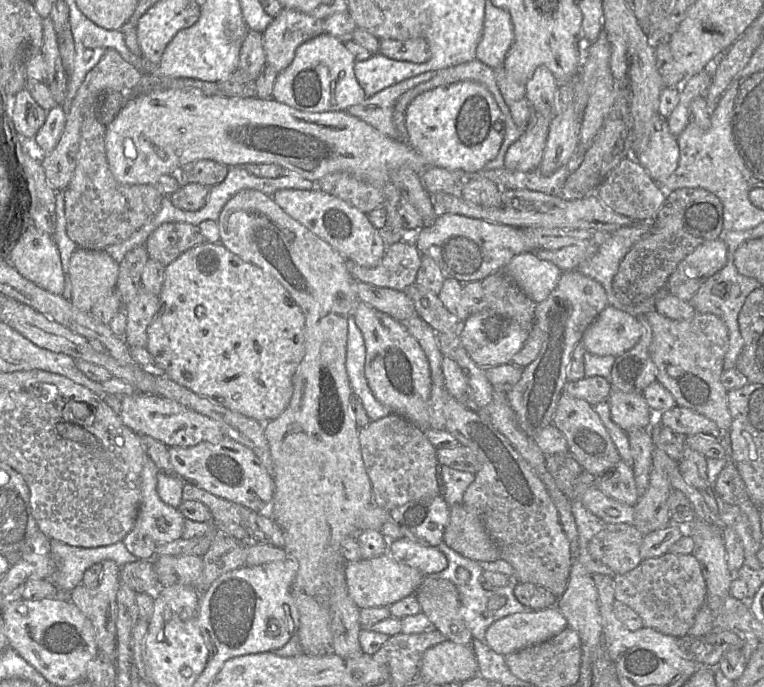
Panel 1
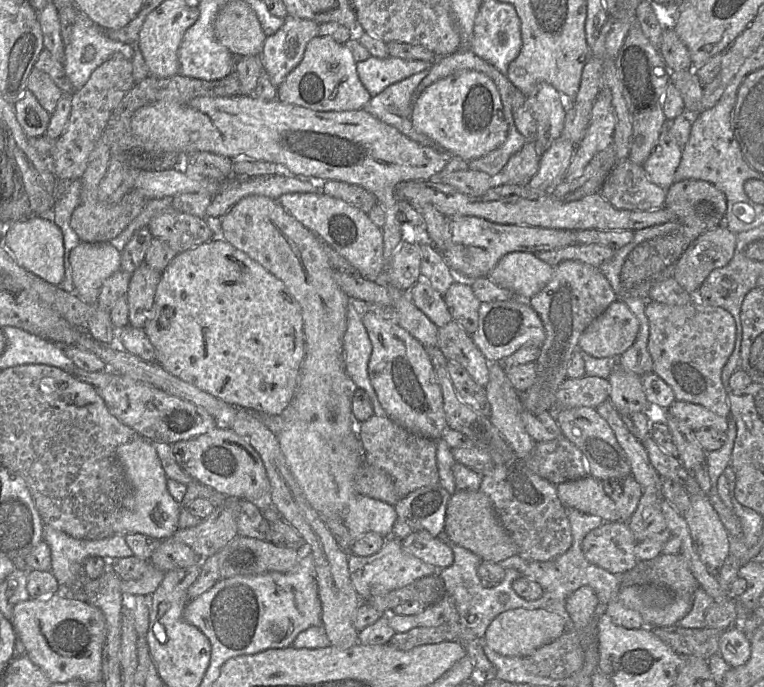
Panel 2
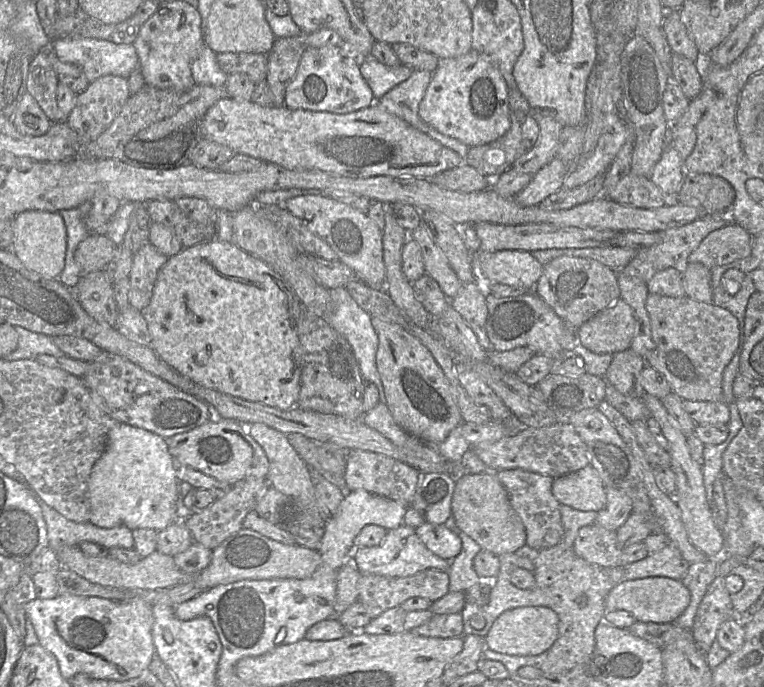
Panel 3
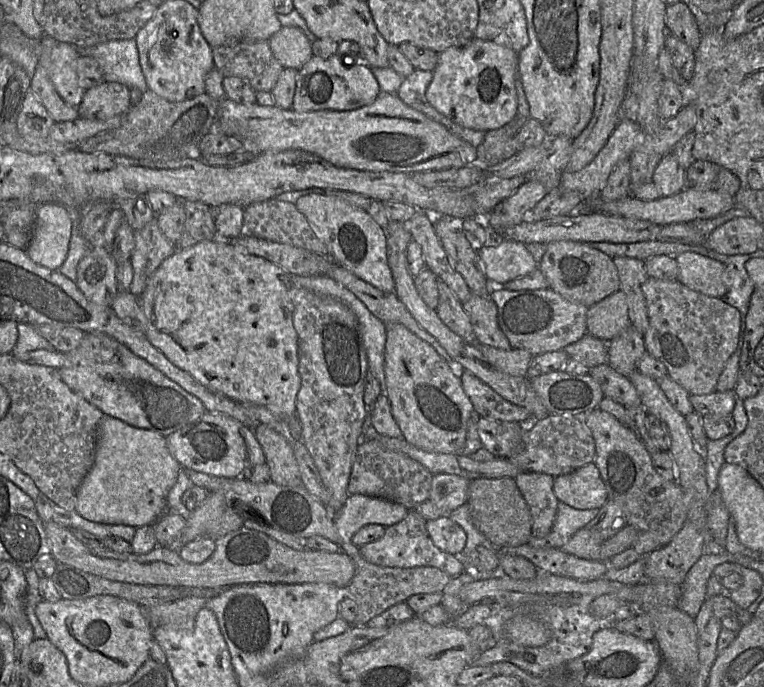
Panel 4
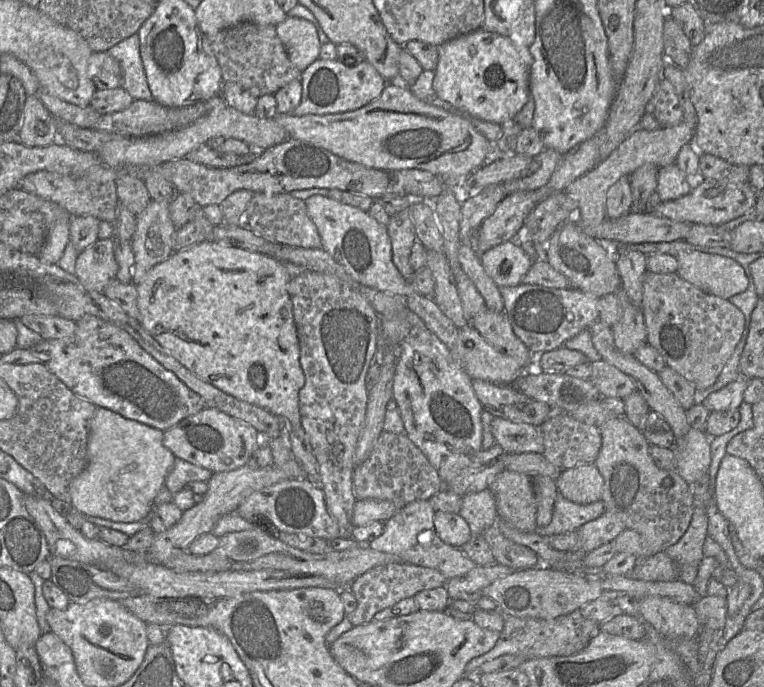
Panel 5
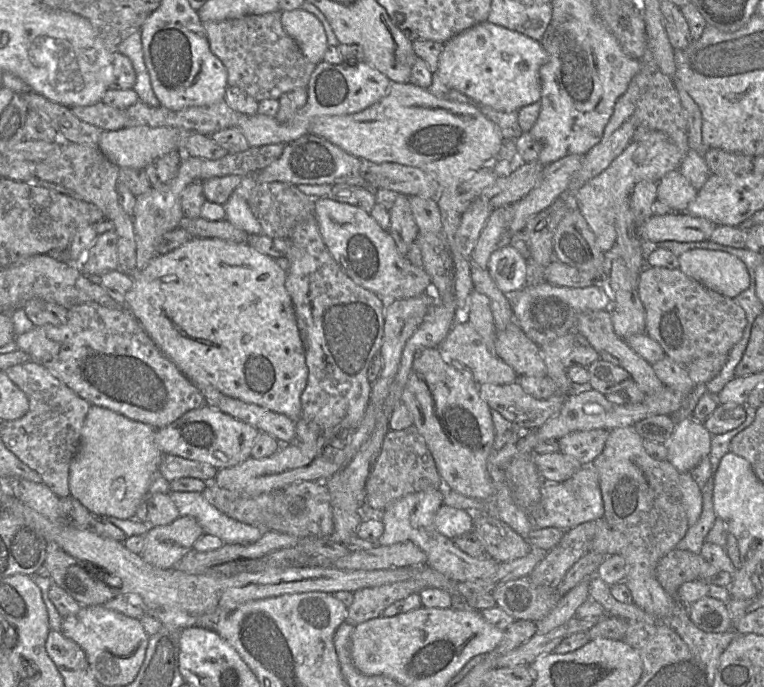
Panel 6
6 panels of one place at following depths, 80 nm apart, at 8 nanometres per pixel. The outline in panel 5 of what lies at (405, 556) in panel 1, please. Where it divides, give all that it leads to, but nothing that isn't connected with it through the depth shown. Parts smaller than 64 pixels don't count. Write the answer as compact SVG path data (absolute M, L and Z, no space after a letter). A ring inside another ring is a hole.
M435 512L433 523L439 538L450 546L461 548L471 537L467 521L458 513Z

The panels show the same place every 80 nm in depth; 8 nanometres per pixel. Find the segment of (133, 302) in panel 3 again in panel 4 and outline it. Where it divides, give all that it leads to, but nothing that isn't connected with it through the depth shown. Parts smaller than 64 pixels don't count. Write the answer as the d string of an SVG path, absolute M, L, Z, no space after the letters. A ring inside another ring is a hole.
M157 215L142 229L134 231L134 235L135 246L131 257L133 280L130 292L139 297L157 268L172 256L178 247L159 229Z

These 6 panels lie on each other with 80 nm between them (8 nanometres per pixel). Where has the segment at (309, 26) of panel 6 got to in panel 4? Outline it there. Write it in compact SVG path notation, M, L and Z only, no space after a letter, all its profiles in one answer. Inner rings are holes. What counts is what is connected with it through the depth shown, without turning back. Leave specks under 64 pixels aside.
M281 27L269 42L274 57L284 68L299 71L314 55L311 41L298 27Z

